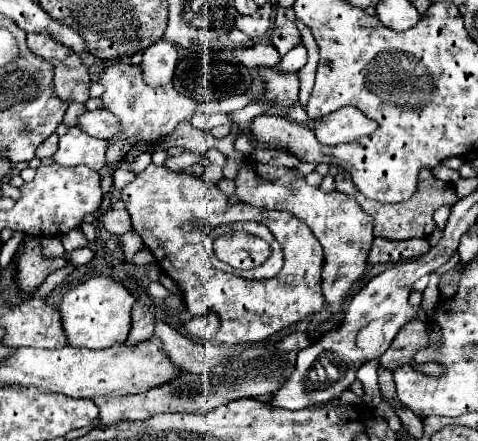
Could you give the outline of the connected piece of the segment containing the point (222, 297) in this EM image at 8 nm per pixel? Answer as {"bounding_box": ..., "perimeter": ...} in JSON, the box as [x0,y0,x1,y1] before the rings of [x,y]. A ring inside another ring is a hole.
{"bounding_box":[121,164,325,344],"perimeter":[[[155,164],[147,166],[121,190],[121,200],[131,214],[133,230],[153,252],[155,262],[163,274],[173,278],[181,290],[189,314],[201,316],[215,312],[219,316],[221,334],[215,336],[219,342],[255,344],[325,308],[321,294],[321,244],[311,234],[307,224],[303,224],[293,214],[277,210],[263,212],[247,204],[229,204],[227,196],[215,184],[211,186],[199,176],[173,172]],[[245,220],[265,224],[283,246],[285,266],[275,278],[275,286],[259,286],[255,280],[225,274],[211,266],[211,260],[203,248],[203,238],[219,224]]]}

